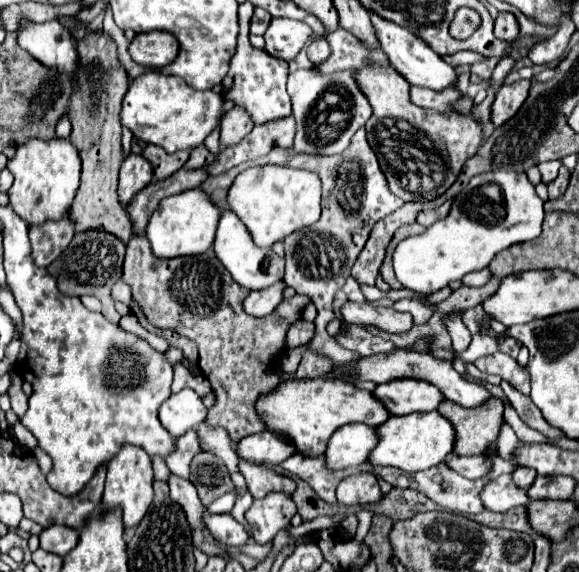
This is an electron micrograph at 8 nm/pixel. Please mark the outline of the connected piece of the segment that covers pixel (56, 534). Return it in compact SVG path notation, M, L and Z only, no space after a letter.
M64 526L46 528L40 534L40 548L58 556L66 556L78 542L78 532Z

